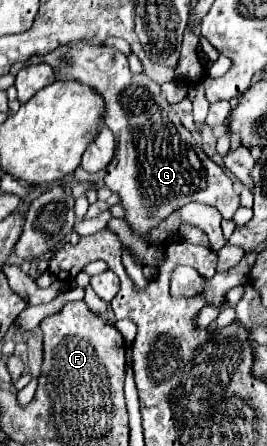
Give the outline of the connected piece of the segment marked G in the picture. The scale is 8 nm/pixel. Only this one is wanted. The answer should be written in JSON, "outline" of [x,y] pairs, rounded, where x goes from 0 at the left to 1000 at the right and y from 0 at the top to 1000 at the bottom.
{"outline":[[[266,94],[266,99],[206,108],[176,126],[131,126],[101,143],[146,143],[146,139],[176,139],[199,152],[213,179],[221,175],[288,179],[333,193],[348,206],[363,206],[386,220],[393,229],[386,269],[431,305],[431,350],[416,368],[401,372],[401,422],[453,439],[453,457],[476,471],[476,484],[468,484],[476,498],[513,520],[528,520],[536,534],[566,507],[588,507],[603,493],[618,493],[640,480],[648,466],[663,466],[670,457],[700,457],[700,453],[753,453],[753,457],[790,457],[790,462],[805,453],[805,462],[828,466],[828,482],[839,491],[873,491],[895,466],[895,439],[873,426],[865,399],[843,390],[828,372],[783,359],[783,350],[738,323],[730,305],[678,278],[663,251],[648,251],[640,233],[610,220],[596,188],[551,175],[543,166],[498,166],[483,157],[483,139],[468,121],[393,99],[371,103],[371,99],[326,99],[326,94]]]}

